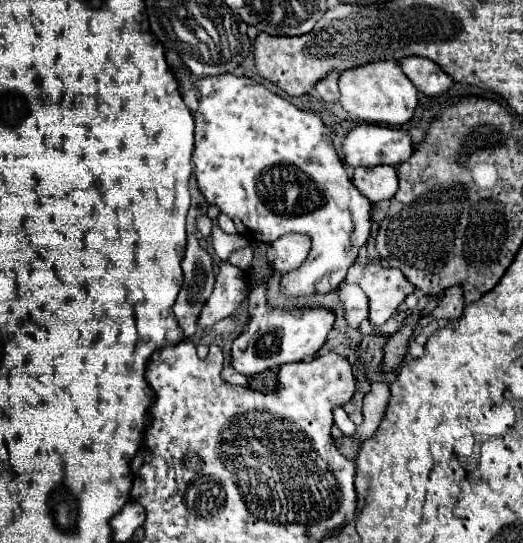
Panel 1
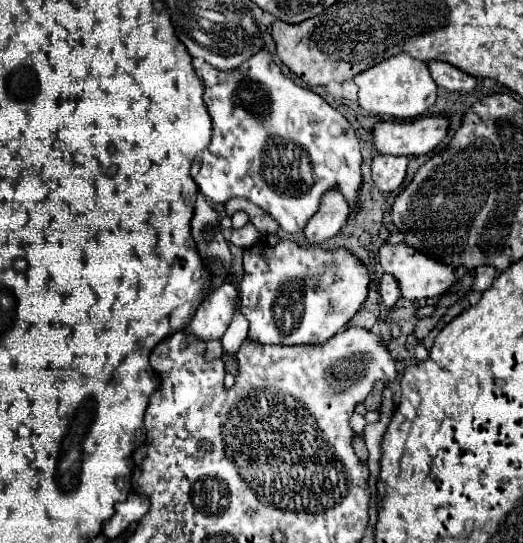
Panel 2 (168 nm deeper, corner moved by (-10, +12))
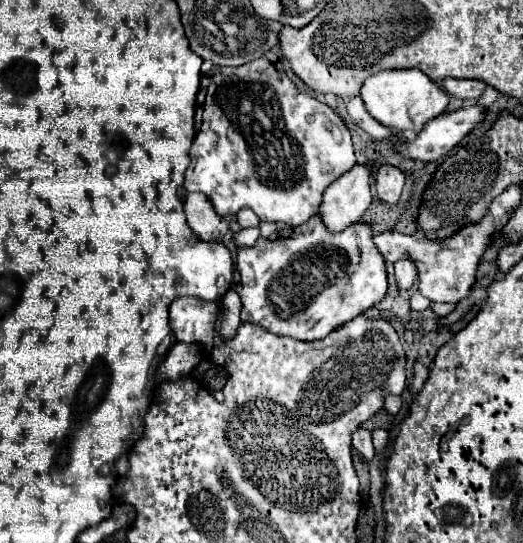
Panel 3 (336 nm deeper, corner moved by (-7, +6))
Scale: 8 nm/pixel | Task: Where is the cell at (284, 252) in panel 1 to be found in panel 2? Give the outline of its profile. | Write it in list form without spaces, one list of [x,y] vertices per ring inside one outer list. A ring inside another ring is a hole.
[[[338,188],[328,190],[320,200],[320,210],[310,218],[308,226],[304,228],[306,240],[310,244],[322,244],[328,238],[336,236],[350,216],[350,206],[344,200]]]

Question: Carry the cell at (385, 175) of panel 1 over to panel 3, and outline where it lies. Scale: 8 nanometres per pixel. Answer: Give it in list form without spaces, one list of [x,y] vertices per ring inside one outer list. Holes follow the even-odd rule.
[[[385,164],[377,170],[377,194],[381,200],[393,204],[399,200],[401,190],[405,186],[405,174],[401,168],[393,164]]]

